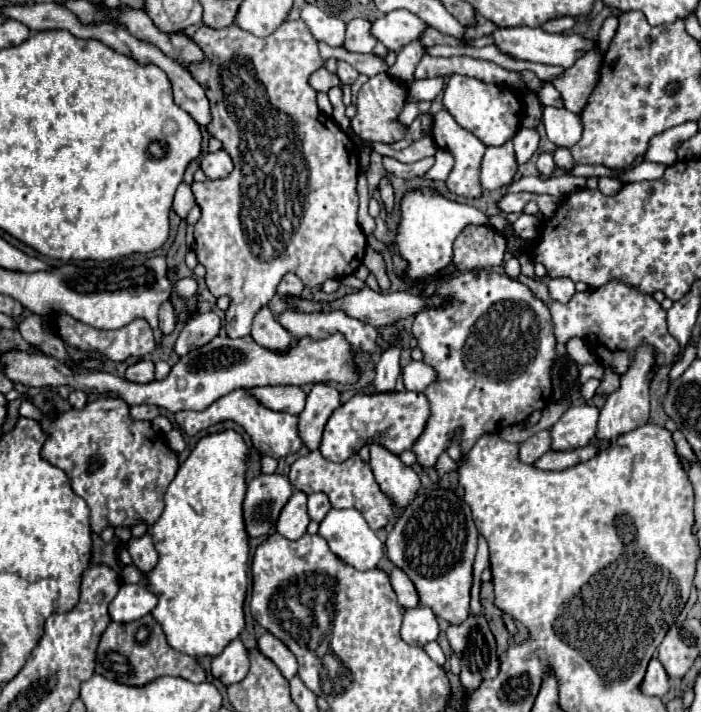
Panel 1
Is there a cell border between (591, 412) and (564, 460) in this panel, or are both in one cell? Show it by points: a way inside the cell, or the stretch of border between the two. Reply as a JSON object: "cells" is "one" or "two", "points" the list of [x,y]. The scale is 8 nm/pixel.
{"cells":"two","points":[[551,449],[555,450],[556,452],[569,452],[570,450],[584,448],[584,446],[588,446],[588,444],[591,444],[593,442]]}

